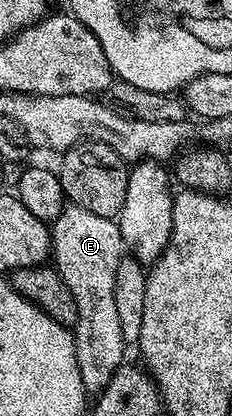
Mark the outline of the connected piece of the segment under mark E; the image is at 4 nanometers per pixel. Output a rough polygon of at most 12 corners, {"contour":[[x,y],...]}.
{"contour":[[70,204],[52,262],[78,319],[80,380],[102,393],[128,344],[116,312],[113,218]]}

